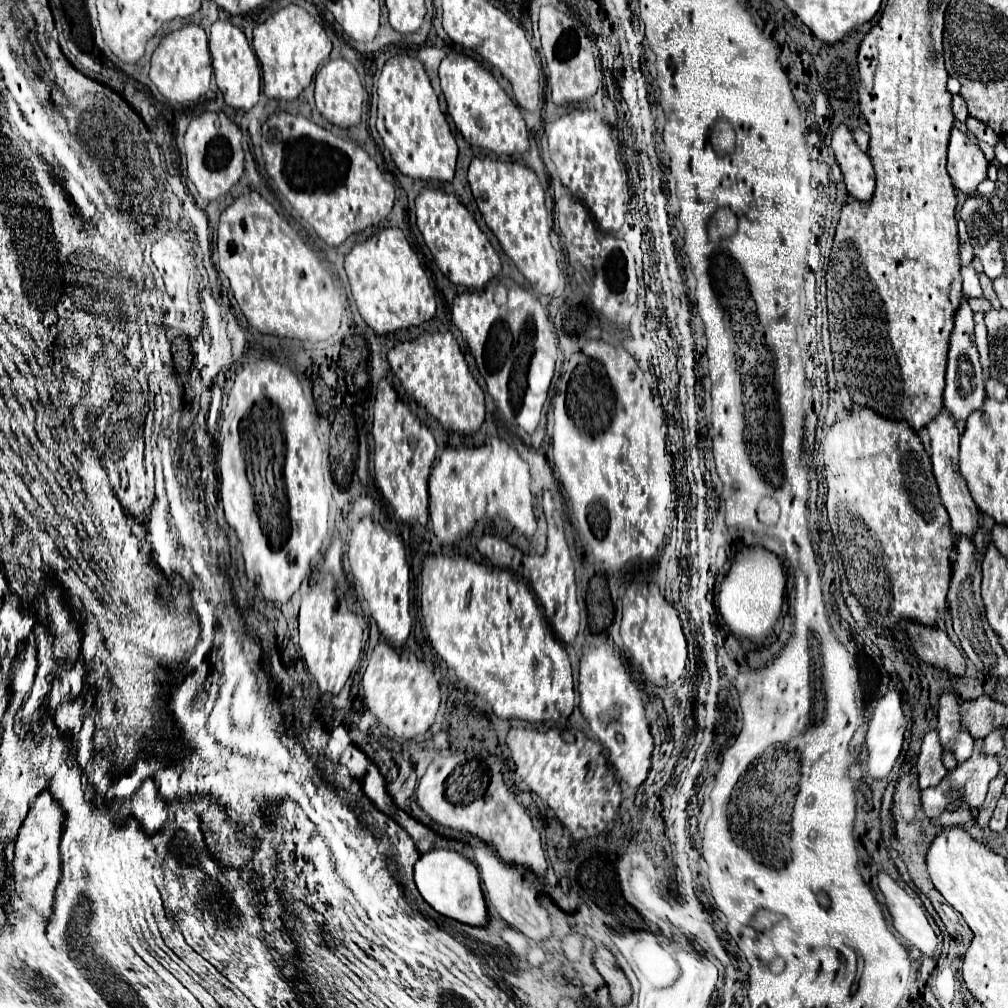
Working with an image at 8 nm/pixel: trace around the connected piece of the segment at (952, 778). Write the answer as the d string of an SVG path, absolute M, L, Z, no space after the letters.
M974 740L974 752L972 752L972 756L966 762L962 762L954 770L950 770L938 786L932 786L932 788L926 788L926 790L920 792L922 810L924 810L924 814L928 818L938 816L956 796L962 796L970 804L970 808L974 812L982 808L982 802L986 798L986 792L988 792L988 782L1000 772L998 756L996 754L984 754L982 752L982 744L984 744L984 740Z

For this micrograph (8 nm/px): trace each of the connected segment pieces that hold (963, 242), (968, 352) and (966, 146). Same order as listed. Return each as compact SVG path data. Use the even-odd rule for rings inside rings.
M960 220L958 222L958 234L960 234L960 264L962 266L968 266L974 258L972 254L972 244L968 240L968 232L966 232L966 224Z
M962 298L956 314L954 314L954 330L950 336L950 348L948 348L948 368L946 368L946 390L944 390L944 406L952 412L952 416L964 424L966 418L974 412L980 410L980 406L986 400L986 390L984 390L984 374L980 368L980 360L978 360L978 346L974 340L974 312L968 304L968 298Z
M952 128L948 146L948 172L954 188L962 190L964 194L974 194L978 184L986 180L986 170L988 162L976 140Z

